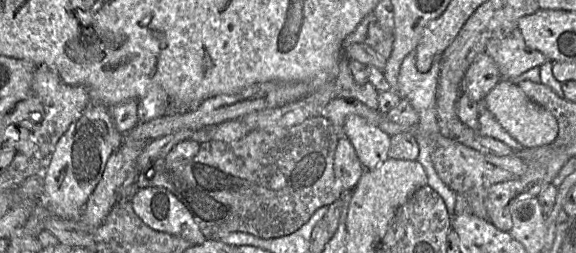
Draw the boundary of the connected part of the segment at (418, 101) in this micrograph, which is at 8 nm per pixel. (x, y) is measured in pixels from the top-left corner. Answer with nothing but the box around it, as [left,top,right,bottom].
[395,49,456,216]

